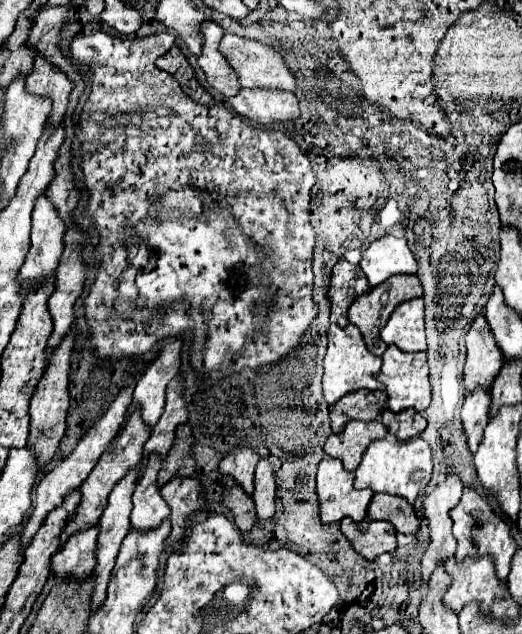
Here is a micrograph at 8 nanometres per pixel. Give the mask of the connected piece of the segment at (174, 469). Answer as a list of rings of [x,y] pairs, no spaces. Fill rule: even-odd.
[[[181,425],[171,451],[163,459],[163,467],[157,477],[159,487],[163,487],[167,481],[171,481],[175,477],[189,477],[195,473],[195,461],[191,459],[193,457],[191,443],[193,443],[193,437],[191,437],[189,427]]]

